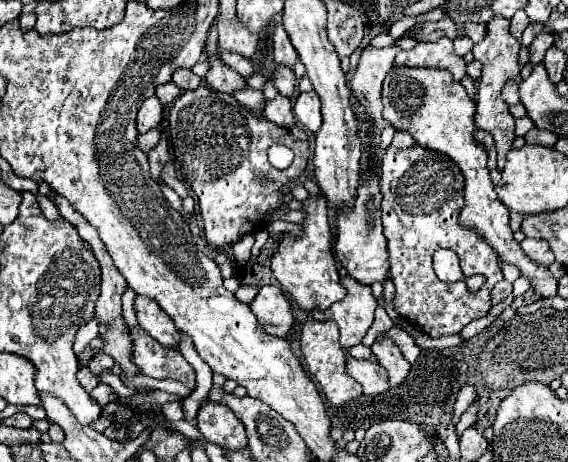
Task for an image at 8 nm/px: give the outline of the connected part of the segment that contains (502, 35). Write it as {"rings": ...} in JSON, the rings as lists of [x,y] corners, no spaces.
{"rings":[[[493,17],[487,23],[487,35],[483,41],[473,45],[473,55],[477,61],[483,65],[483,75],[479,81],[479,91],[475,97],[475,125],[479,129],[485,129],[493,135],[495,147],[497,147],[497,167],[499,171],[505,167],[505,155],[511,149],[511,143],[515,139],[515,119],[509,113],[509,105],[499,99],[499,93],[509,77],[519,75],[519,63],[517,63],[517,53],[519,53],[521,43],[509,33],[509,21],[503,17]]]}

